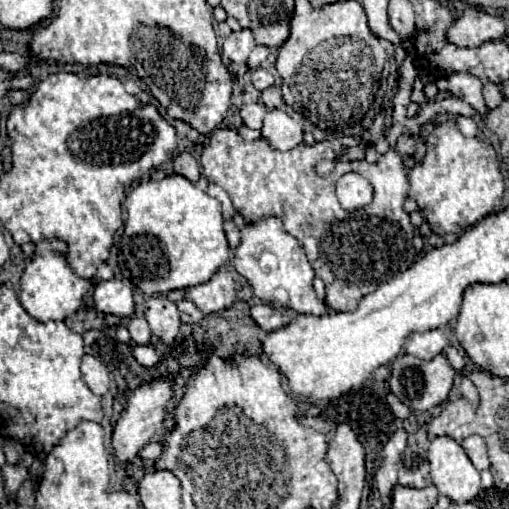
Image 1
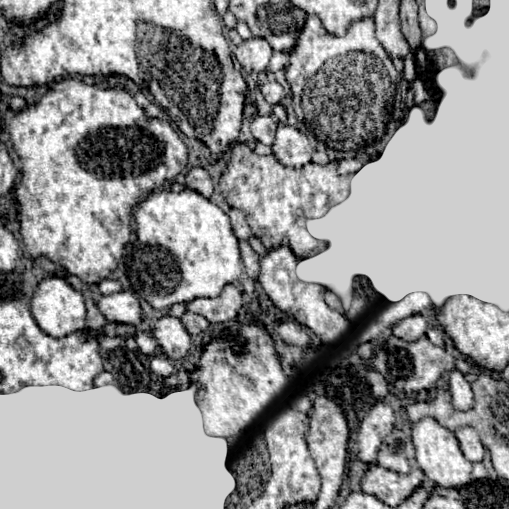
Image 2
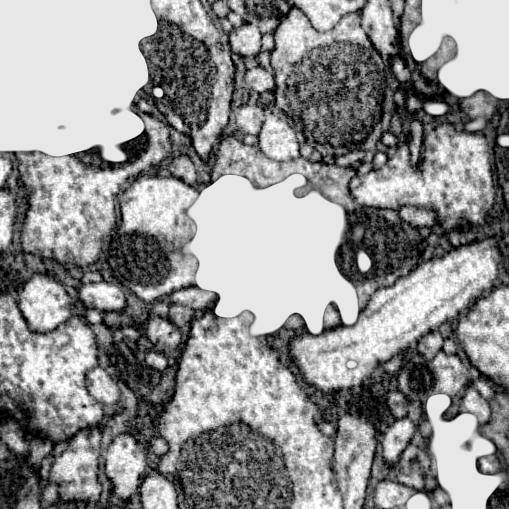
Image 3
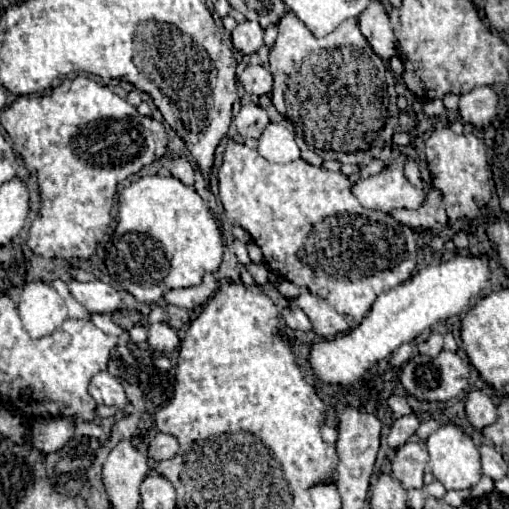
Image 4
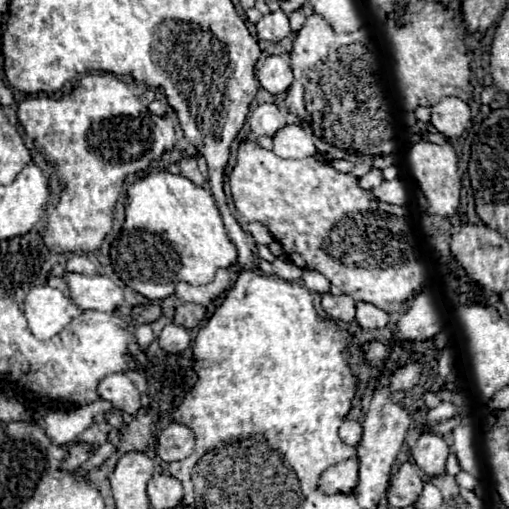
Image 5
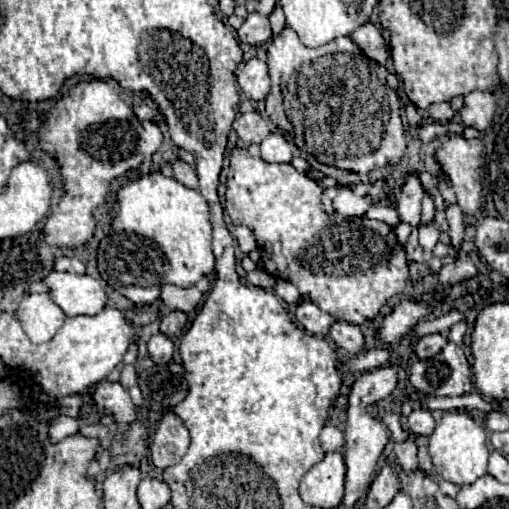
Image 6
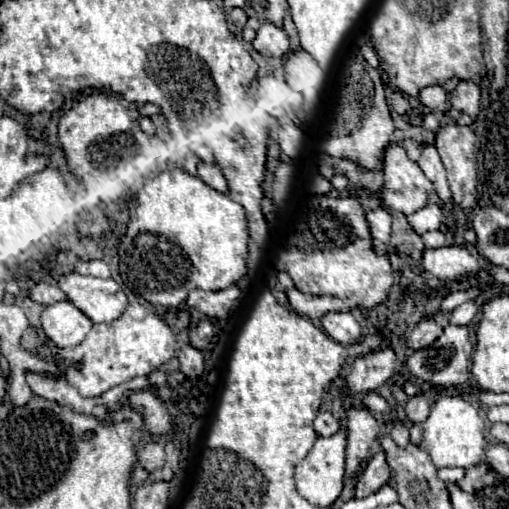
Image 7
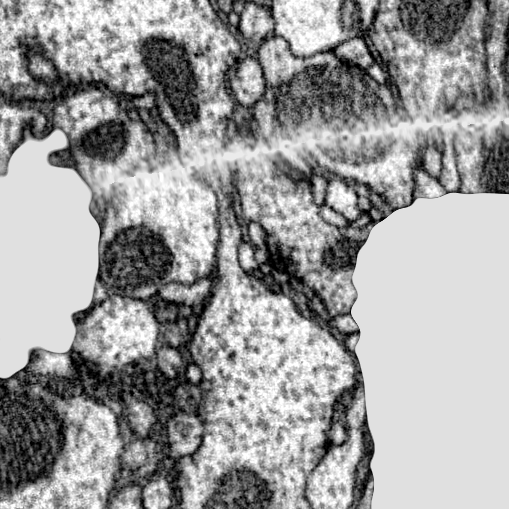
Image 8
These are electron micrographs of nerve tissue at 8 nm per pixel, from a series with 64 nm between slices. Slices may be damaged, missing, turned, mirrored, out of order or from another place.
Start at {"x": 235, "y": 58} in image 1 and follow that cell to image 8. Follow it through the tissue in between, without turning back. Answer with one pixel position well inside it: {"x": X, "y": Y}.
{"x": 256, "y": 24}

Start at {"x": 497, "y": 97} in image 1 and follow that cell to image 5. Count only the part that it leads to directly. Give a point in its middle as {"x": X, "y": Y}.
{"x": 450, "y": 118}

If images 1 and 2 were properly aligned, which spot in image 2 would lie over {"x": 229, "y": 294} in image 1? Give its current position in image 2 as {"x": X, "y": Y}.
{"x": 242, "y": 306}

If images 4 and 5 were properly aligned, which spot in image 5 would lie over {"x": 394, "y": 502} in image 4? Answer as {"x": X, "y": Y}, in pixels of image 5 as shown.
{"x": 415, "y": 496}

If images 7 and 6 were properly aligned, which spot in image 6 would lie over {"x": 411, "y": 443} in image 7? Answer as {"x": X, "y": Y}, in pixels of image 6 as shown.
{"x": 417, "y": 456}

